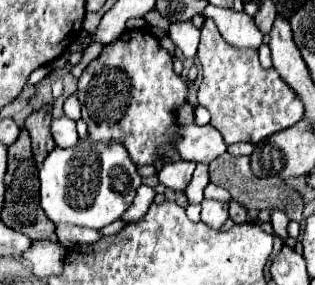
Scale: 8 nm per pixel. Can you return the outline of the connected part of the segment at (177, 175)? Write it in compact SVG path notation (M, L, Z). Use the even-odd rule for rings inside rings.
M176 160L176 162L166 162L160 172L158 172L158 178L160 178L160 184L164 184L166 188L172 188L172 190L184 190L192 178L192 172L194 172L196 164L192 162L184 162L184 160Z

